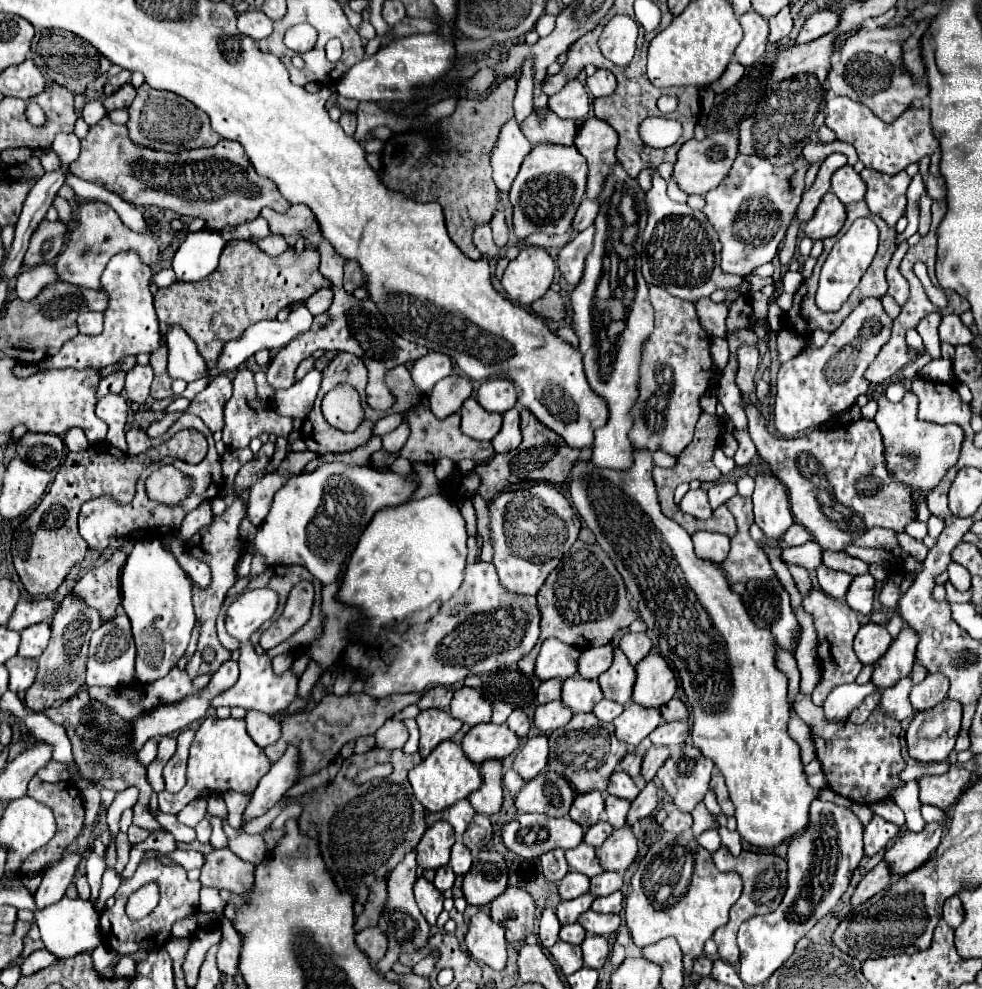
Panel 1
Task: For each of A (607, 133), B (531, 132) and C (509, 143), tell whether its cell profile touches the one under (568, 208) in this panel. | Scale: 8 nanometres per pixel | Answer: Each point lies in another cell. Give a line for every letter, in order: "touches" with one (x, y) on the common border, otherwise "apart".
A: touches (587, 167)
B: touches (553, 144)
C: touches (519, 169)

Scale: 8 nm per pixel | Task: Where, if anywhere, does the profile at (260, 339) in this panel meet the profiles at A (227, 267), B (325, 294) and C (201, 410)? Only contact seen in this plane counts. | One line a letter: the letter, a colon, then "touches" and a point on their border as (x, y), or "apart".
A: touches (238, 337)
B: touches (308, 309)
C: touches (216, 375)

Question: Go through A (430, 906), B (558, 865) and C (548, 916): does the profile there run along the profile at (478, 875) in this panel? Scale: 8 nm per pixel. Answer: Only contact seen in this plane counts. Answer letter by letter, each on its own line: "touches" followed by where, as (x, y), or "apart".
A: apart
B: apart
C: apart

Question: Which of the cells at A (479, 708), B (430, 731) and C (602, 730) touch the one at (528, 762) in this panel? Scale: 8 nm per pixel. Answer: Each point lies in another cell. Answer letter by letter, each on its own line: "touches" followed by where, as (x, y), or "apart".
A: apart
B: apart
C: touches (548, 752)

